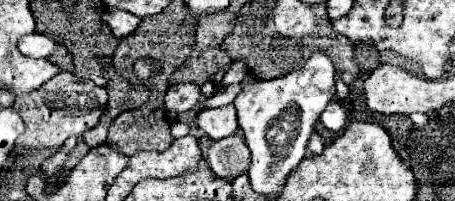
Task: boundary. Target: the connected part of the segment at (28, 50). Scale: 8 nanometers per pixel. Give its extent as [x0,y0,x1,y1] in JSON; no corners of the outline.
[17,32,55,58]

